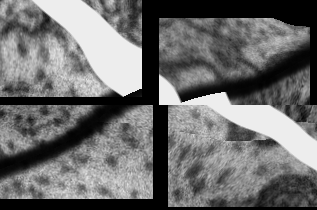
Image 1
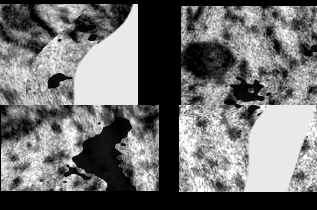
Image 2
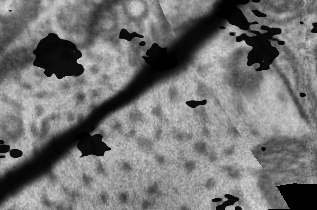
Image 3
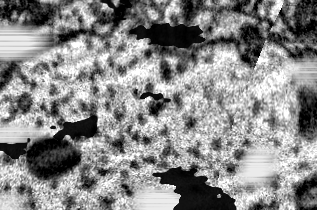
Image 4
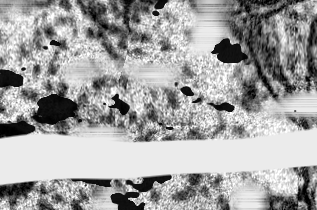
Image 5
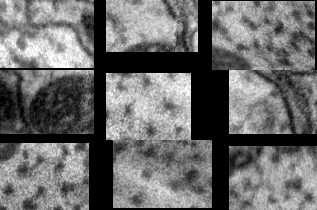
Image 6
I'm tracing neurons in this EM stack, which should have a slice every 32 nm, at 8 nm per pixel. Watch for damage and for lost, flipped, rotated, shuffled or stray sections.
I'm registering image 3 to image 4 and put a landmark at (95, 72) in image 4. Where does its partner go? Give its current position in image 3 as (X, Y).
(81, 81)

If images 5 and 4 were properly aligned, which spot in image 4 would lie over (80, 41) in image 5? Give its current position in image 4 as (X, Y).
(140, 67)

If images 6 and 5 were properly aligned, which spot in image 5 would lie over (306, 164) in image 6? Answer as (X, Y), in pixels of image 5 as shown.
(59, 14)

